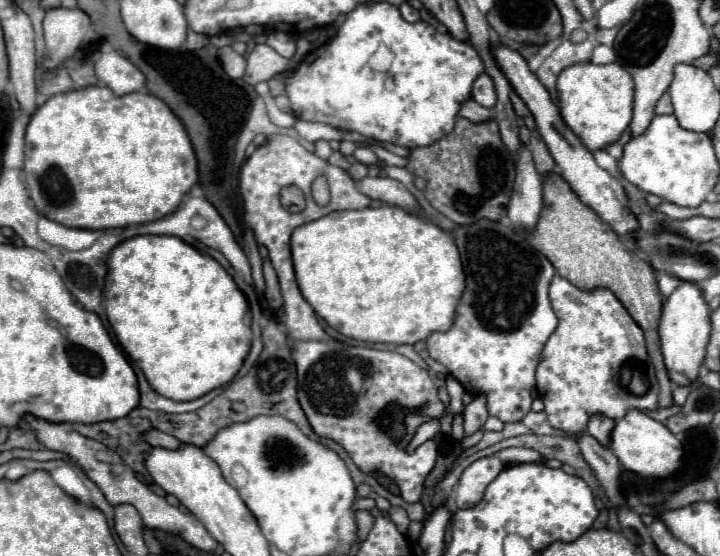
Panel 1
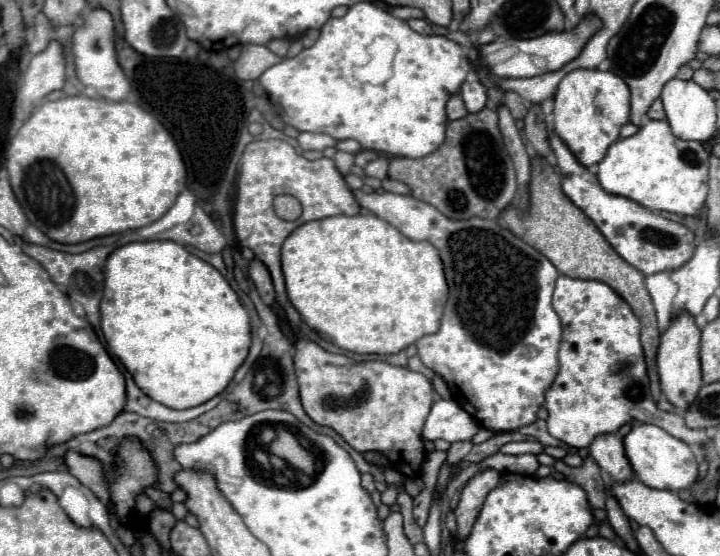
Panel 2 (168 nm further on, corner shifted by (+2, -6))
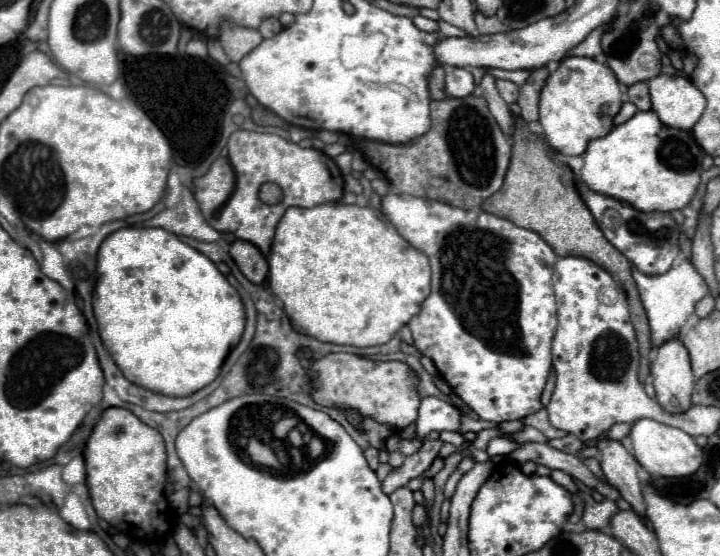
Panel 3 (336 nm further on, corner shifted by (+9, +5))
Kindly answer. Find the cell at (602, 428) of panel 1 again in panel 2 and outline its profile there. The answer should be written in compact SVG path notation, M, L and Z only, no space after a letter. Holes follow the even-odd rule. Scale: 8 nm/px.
M599 435L591 443L589 453L615 483L625 483L633 477L631 463L627 463L627 455L623 455L623 441L617 435Z

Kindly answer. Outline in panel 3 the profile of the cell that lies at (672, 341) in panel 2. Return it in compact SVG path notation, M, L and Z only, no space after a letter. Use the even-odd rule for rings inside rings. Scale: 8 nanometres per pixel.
M678 338L666 340L652 362L652 378L656 388L656 400L668 412L686 412L694 390L694 374L690 368L690 356Z

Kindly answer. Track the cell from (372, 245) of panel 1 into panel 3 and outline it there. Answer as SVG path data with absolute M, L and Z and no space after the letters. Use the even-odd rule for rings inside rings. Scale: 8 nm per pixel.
M320 204L314 208L288 208L286 214L282 216L282 220L276 226L276 236L272 242L272 250L268 256L268 264L270 264L270 274L268 274L268 284L272 288L272 292L284 302L284 310L292 320L292 326L308 336L314 336L322 342L332 342L332 344L344 344L344 346L380 346L386 344L402 326L406 326L418 312L422 302L430 296L430 262L428 256L414 248L412 244L408 244L394 228L394 224L376 208L370 206L348 206L348 204Z

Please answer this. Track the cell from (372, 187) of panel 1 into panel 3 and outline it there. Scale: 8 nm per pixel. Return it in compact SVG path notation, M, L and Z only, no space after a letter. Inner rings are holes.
M388 192L386 196L382 196L382 212L396 226L400 236L404 236L412 246L420 248L430 258L430 266L432 266L432 292L424 300L420 314L414 316L410 320L410 324L408 324L410 330L412 330L414 346L422 354L432 358L432 362L436 364L440 376L448 382L452 392L458 394L468 404L468 408L472 408L478 414L478 418L502 424L502 422L508 422L508 420L520 420L520 418L540 410L542 408L540 394L542 394L542 390L546 386L546 378L548 378L550 368L552 368L552 338L554 338L554 332L556 332L556 302L554 302L554 290L552 290L552 268L554 268L558 258L566 257L554 254L554 250L536 232L520 228L520 226L512 224L506 218L498 218L498 216L488 214L484 210L478 210L478 212L462 210L462 208L454 208L450 204L428 200L428 198L404 196L400 192L398 194L396 192Z

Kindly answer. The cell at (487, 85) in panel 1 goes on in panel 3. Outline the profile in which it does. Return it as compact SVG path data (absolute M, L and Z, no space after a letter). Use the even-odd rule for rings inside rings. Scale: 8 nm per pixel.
M452 68L446 74L446 92L452 98L464 98L474 92L474 78L468 68Z

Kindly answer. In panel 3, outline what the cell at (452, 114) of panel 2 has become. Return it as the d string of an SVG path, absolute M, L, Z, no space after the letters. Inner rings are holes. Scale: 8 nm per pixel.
M438 66L438 68L434 68L434 72L430 74L430 96L432 96L432 100L446 100L448 98L448 94L446 94L446 90L444 90L444 68L442 66Z

